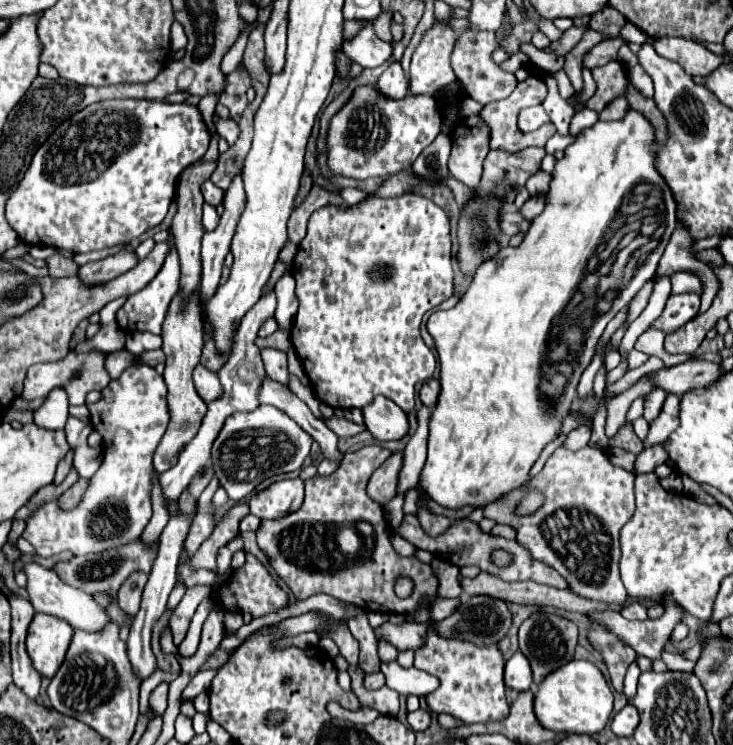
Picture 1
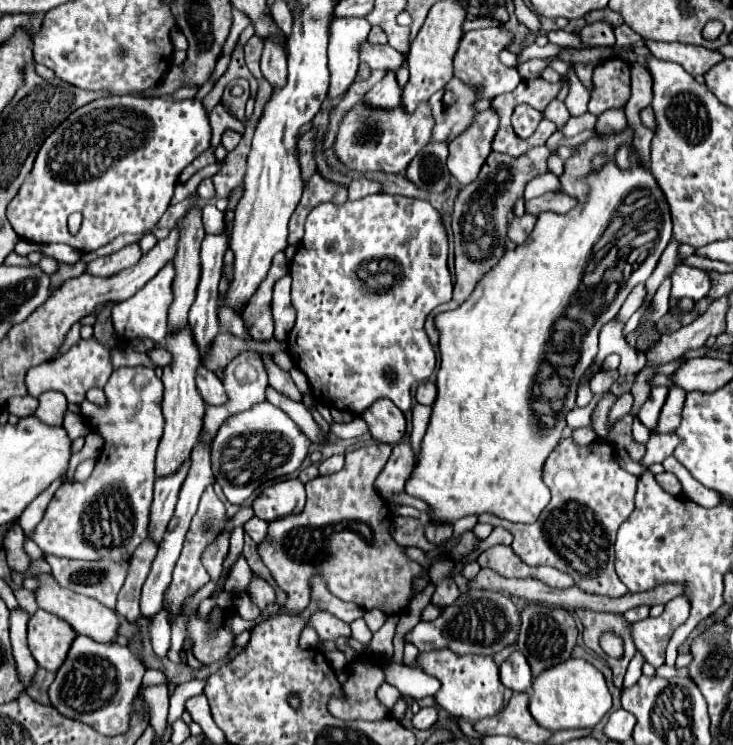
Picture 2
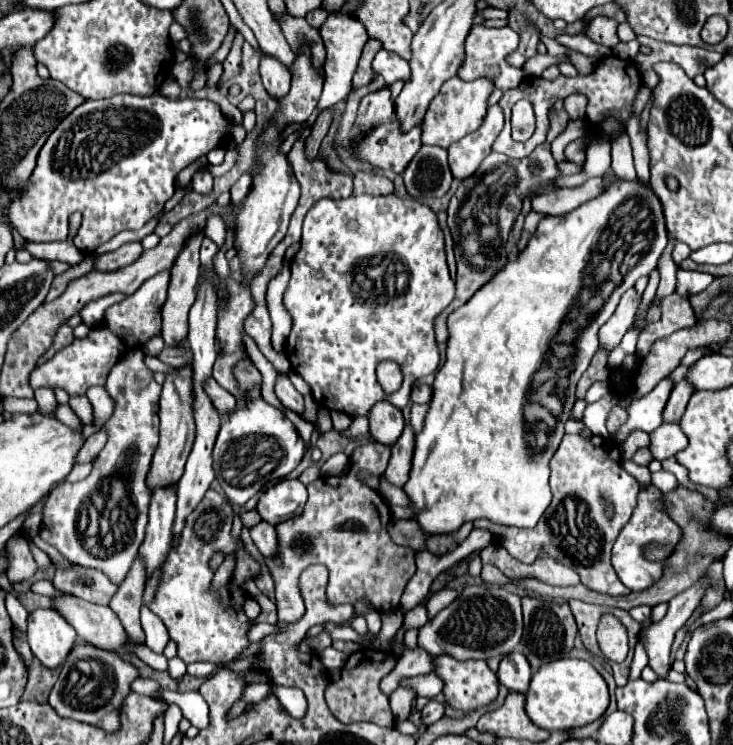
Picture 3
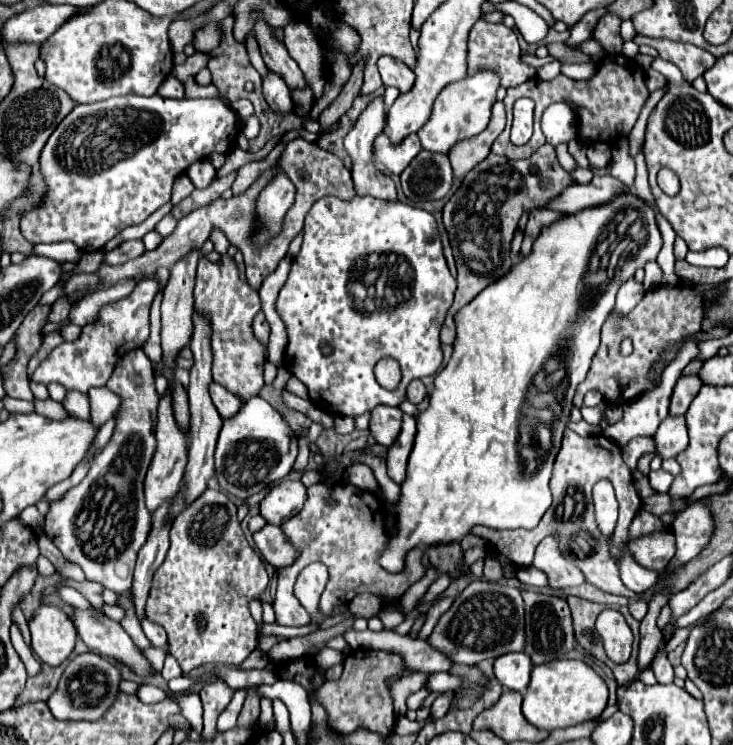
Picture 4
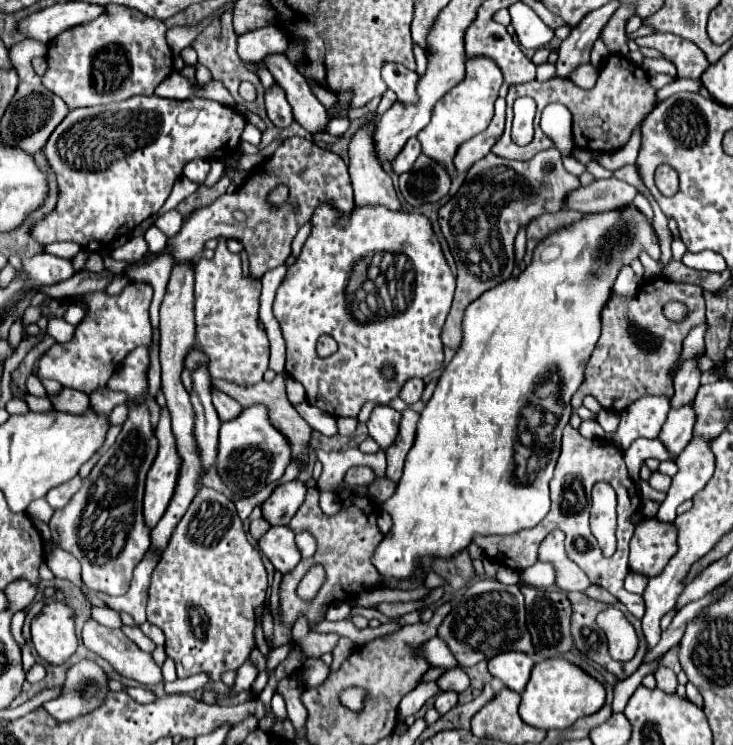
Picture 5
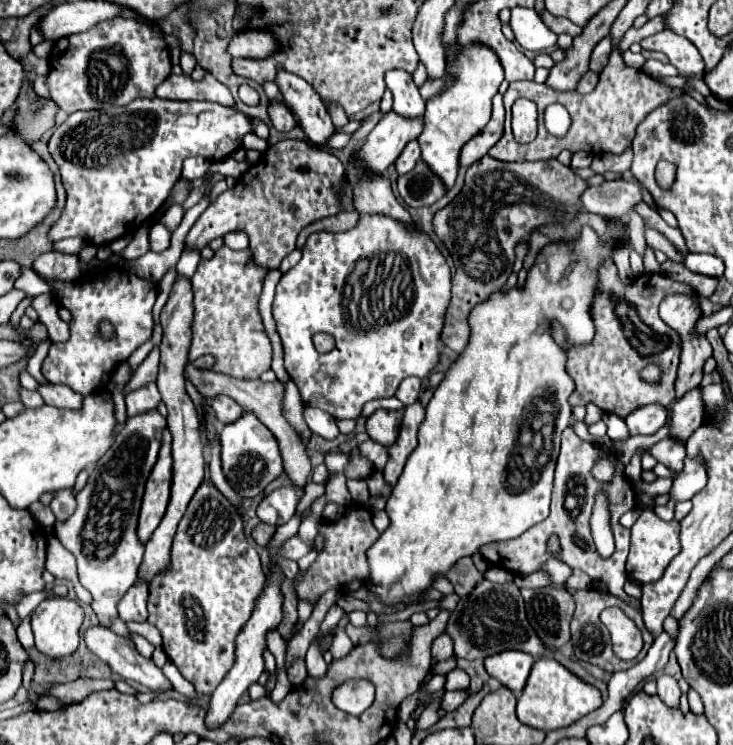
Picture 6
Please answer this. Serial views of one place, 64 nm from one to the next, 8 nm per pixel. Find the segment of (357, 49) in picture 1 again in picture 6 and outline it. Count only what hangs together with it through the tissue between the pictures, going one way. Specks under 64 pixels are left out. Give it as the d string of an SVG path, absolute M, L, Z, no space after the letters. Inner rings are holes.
M388 72L386 76L386 86L394 94L394 104L392 110L402 116L402 118L422 118L424 116L424 100L412 82L410 74L404 72Z

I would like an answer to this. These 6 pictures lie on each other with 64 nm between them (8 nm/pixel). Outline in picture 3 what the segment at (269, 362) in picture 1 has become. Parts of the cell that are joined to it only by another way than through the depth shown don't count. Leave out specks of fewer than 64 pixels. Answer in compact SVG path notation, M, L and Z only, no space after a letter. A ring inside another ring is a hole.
M278 374L276 396L278 396L278 400L282 402L284 408L288 408L288 410L292 410L292 412L296 412L296 414L302 414L302 412L304 412L304 400L302 400L302 394L290 384L288 376Z

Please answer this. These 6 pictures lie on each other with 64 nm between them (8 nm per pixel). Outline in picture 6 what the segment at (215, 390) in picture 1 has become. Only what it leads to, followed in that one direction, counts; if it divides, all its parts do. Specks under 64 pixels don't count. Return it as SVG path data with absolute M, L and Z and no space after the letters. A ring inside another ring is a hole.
M216 396L216 400L212 400L212 410L216 412L216 418L222 424L232 424L244 414L244 410L228 396Z

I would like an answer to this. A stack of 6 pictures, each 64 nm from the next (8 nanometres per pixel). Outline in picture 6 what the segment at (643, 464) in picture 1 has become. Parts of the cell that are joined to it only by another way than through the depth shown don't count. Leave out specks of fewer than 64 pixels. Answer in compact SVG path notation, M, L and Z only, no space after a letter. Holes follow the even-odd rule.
M698 386L682 396L678 402L674 402L670 436L676 436L678 440L688 440L688 436L704 422L704 402L700 392L702 388Z

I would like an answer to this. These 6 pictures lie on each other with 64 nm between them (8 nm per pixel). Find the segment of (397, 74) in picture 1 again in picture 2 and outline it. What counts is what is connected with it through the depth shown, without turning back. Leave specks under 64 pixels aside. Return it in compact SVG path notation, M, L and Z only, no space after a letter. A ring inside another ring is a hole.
M386 74L366 96L362 98L374 110L394 110L400 104L400 88L396 84L396 76Z

